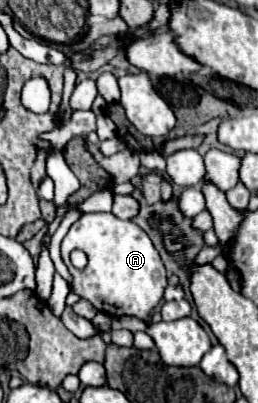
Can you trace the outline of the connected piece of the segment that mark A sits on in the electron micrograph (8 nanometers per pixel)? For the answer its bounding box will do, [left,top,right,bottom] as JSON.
[62,213,166,319]

